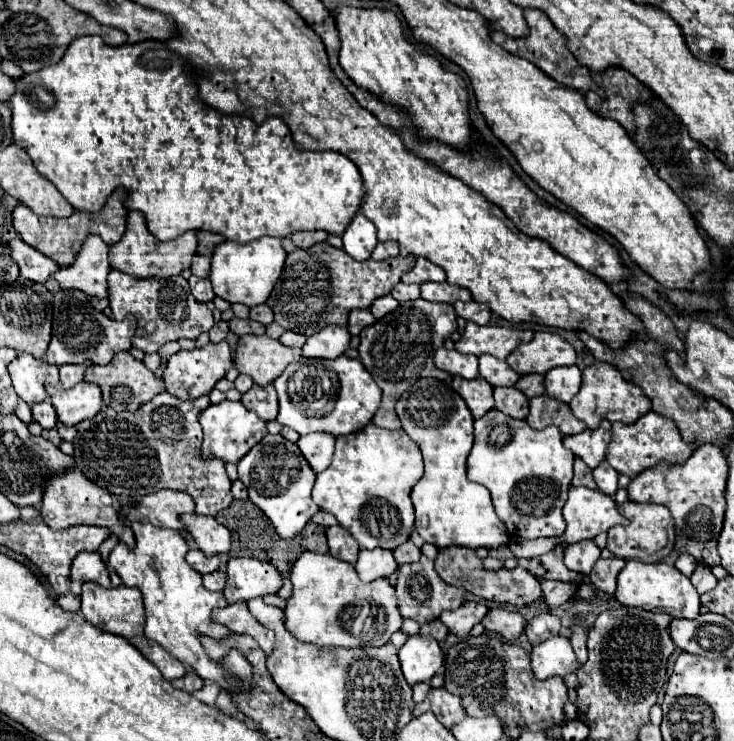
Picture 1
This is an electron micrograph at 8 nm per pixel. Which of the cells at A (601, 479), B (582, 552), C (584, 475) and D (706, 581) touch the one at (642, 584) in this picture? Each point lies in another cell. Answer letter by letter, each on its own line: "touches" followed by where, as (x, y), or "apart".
A: apart
B: apart
C: apart
D: touches (694, 586)

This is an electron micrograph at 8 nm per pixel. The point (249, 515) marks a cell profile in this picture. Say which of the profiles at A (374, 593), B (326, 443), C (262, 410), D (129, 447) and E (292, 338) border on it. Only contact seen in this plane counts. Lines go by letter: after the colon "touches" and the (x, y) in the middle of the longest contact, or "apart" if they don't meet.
A: touches (292, 565)
B: apart
C: apart
D: touches (225, 508)
E: apart

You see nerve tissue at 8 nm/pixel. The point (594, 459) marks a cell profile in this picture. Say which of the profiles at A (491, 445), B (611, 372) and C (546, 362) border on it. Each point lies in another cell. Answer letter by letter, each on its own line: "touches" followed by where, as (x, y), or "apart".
A: touches (566, 447)
B: touches (599, 423)
C: apart

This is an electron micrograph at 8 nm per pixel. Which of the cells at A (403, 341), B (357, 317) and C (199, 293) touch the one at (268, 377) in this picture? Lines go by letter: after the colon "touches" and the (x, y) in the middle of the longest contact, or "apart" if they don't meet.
A: apart
B: apart
C: apart

